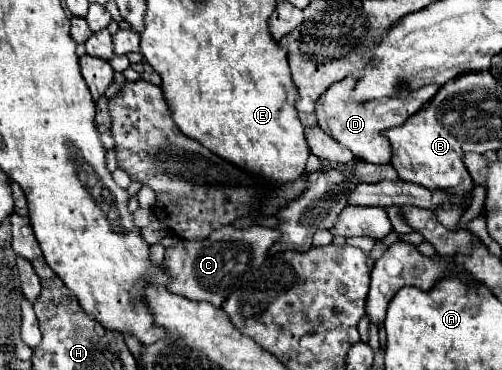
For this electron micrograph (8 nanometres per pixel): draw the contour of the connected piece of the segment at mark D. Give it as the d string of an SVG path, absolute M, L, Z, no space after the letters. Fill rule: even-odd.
M353 78L335 82L315 102L317 126L325 134L329 134L333 140L347 146L357 158L361 158L363 162L371 162L371 164L387 164L391 160L391 146L389 146L387 136L385 136L385 130L391 126L403 124L411 114L415 114L419 110L419 104L423 104L423 100L433 98L435 92L439 90L439 86L431 84L431 86L423 86L423 88L415 90L415 92L403 92L403 96L399 96L399 98L371 100L367 104L355 104L355 100L351 100L353 86L355 86Z

